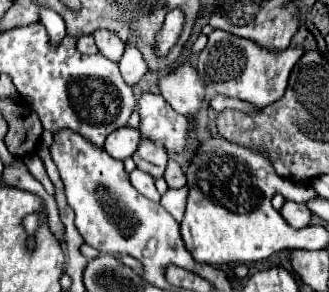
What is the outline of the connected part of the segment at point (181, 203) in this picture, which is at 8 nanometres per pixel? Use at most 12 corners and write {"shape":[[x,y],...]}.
{"shape":[[188,186],[168,190],[160,204],[180,222]]}

